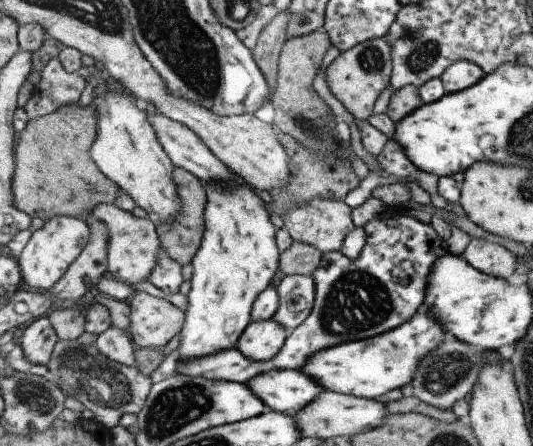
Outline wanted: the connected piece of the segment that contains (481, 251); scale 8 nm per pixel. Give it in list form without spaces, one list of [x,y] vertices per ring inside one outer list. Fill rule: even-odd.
[[[471,239],[463,252],[463,259],[482,273],[507,280],[515,278],[516,256],[489,239]]]

